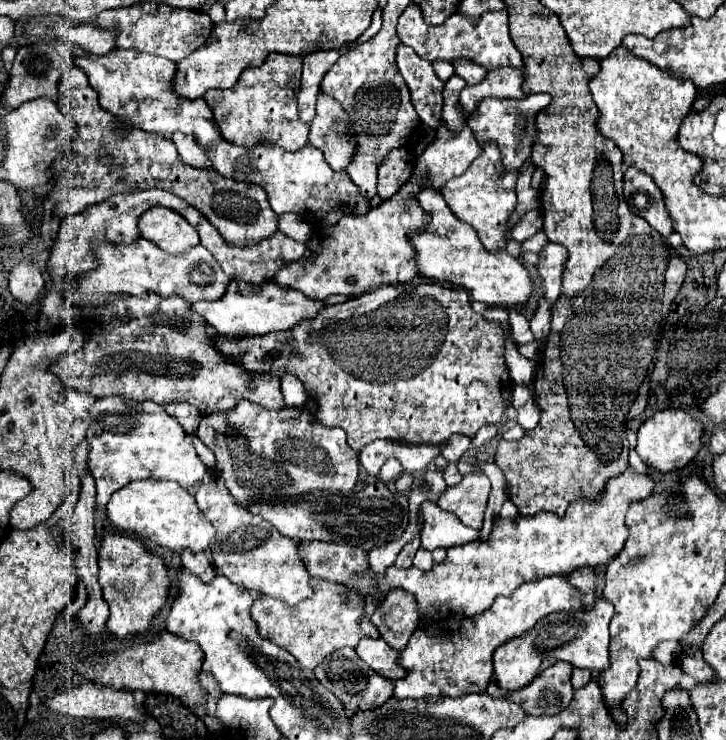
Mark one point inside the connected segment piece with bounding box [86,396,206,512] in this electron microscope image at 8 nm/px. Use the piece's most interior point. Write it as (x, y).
(133, 444)

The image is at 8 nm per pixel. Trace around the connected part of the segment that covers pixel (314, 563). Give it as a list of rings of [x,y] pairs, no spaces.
[[[296,540],[298,554],[302,556],[312,578],[346,582],[352,574],[368,568],[366,552],[360,546],[330,544],[318,540]]]

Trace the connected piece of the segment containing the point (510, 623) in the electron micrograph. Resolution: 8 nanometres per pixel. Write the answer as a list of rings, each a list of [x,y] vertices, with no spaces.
[[[546,576],[542,580],[532,580],[528,584],[520,584],[512,596],[498,596],[494,600],[494,604],[474,616],[474,618],[466,618],[466,620],[454,620],[450,624],[444,622],[434,622],[434,624],[426,624],[426,626],[418,626],[408,642],[408,646],[404,648],[404,652],[398,658],[398,664],[402,664],[402,668],[406,670],[406,676],[402,680],[392,682],[394,684],[394,698],[414,698],[414,700],[438,700],[438,698],[456,698],[456,696],[464,696],[470,692],[484,692],[488,688],[488,684],[492,682],[494,670],[492,670],[492,652],[496,646],[500,646],[502,642],[522,636],[526,634],[540,618],[548,616],[550,612],[564,612],[564,610],[580,610],[584,608],[580,594],[568,584],[566,580],[568,576]]]

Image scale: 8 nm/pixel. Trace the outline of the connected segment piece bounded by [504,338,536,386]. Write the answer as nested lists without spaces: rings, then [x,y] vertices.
[[[504,338],[504,340],[506,340],[506,354],[504,356],[506,356],[508,372],[510,372],[512,380],[514,380],[514,384],[528,386],[532,382],[534,374],[536,374],[536,362],[530,360],[530,358],[520,356],[516,346],[508,338]]]

